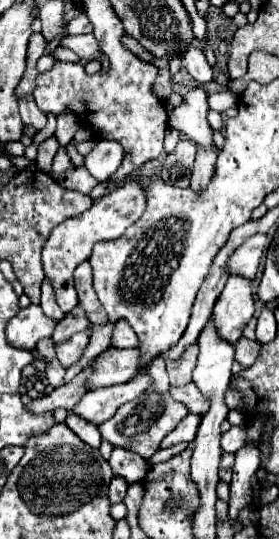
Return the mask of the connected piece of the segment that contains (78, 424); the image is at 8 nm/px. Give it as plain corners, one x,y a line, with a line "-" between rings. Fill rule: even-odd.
68,415
66,425
68,425
86,445
90,445
90,447
94,447
94,449
100,447
102,439
100,439
98,427
96,427
94,423
82,423
82,419
74,419
74,415

